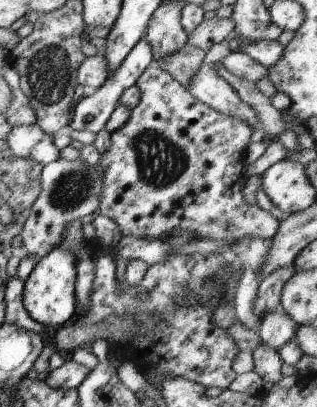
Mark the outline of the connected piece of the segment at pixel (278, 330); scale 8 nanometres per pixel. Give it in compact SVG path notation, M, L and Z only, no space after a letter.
M270 308L259 317L258 335L263 345L278 350L294 337L296 323L286 313Z

